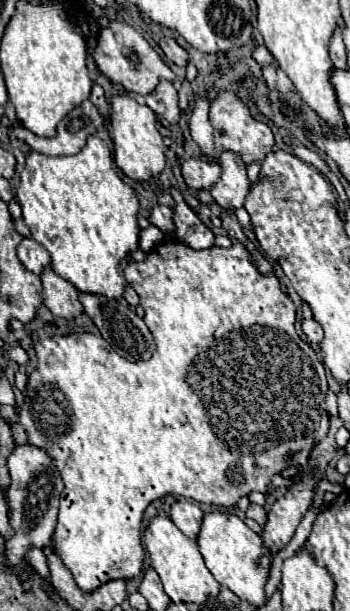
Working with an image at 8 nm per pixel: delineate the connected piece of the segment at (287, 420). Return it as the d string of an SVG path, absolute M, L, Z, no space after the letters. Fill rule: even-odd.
M163 241L159 243L145 261L135 263L131 261L125 267L125 279L127 283L137 291L141 299L141 307L145 309L143 321L151 329L157 351L149 361L125 361L119 355L115 355L109 345L91 333L75 333L67 337L51 337L41 343L37 343L37 367L29 375L29 387L25 393L25 403L19 409L19 423L23 425L27 433L27 441L33 447L43 449L51 455L55 467L61 473L63 479L63 493L61 493L61 505L57 515L57 527L53 533L53 551L59 555L63 565L71 571L77 587L85 593L91 593L99 589L101 585L113 581L113 579L137 579L143 569L145 551L141 547L141 521L143 513L149 503L165 497L165 495L181 495L193 501L209 503L215 507L233 507L243 495L249 495L253 491L259 491L263 495L269 493L271 477L275 473L281 473L283 469L291 465L305 465L307 457L311 455L313 447L319 443L315 441L315 435L319 433L321 419L327 419L327 431L329 431L329 415L325 409L325 395L327 395L327 379L323 363L317 359L317 353L313 347L303 341L295 331L295 305L279 287L279 281L275 275L257 275L257 269L253 263L249 263L249 253L241 243L233 243L229 249L209 247L195 251L185 243L179 241Z

